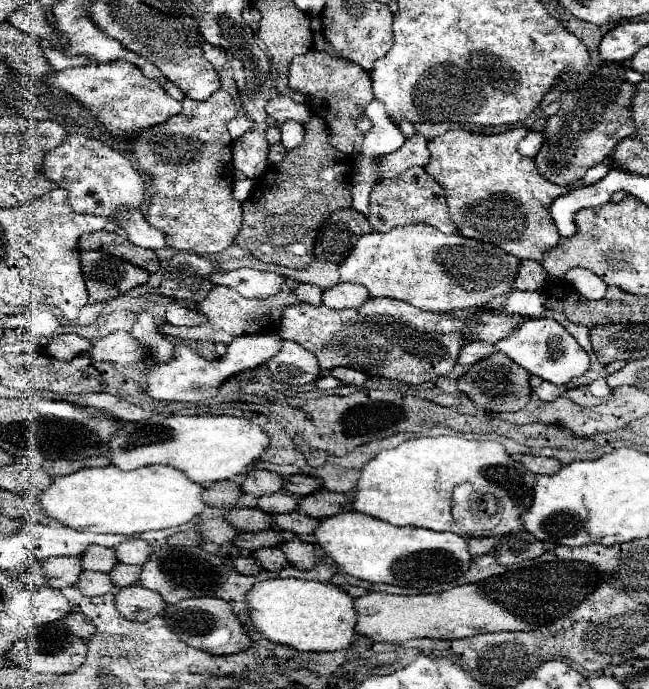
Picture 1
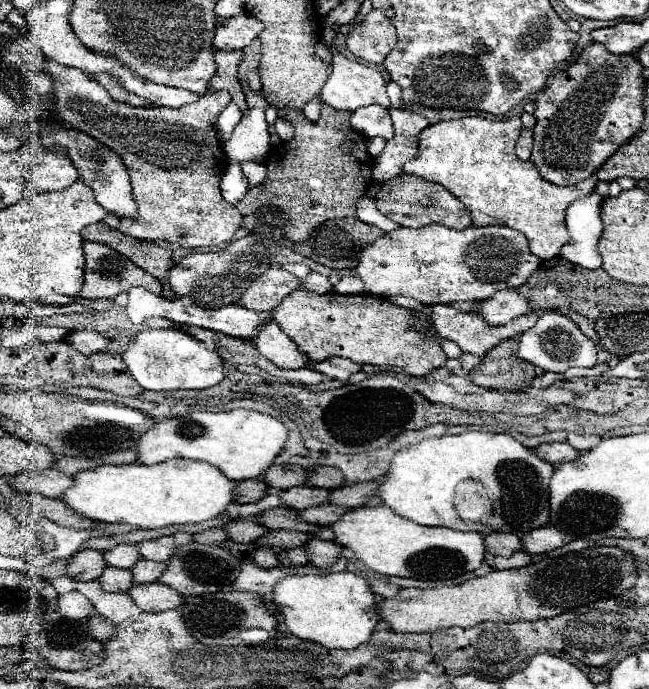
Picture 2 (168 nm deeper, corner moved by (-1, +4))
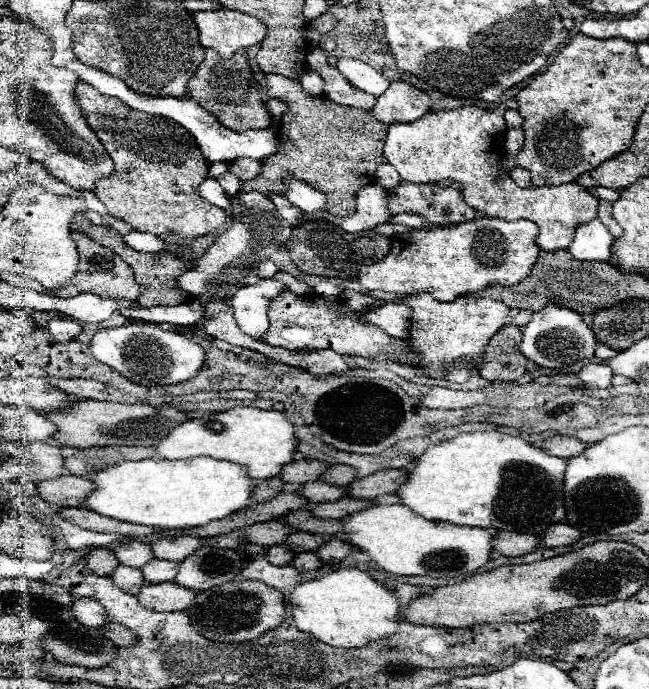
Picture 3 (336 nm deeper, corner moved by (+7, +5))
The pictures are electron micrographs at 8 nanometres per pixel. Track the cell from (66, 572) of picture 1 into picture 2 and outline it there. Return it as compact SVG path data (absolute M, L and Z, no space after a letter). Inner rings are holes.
M82 550L70 558L68 572L74 580L96 580L106 568L104 554L98 550Z

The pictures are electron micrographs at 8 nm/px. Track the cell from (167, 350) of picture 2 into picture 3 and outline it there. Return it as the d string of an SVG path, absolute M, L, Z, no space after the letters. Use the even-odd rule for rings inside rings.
M130 323L124 327L102 329L94 335L90 349L100 363L110 365L138 385L182 383L196 377L206 363L206 351L198 343L176 329L164 329L156 323Z

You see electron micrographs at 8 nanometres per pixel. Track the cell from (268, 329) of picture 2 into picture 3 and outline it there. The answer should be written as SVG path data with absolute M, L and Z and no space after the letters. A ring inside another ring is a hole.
M264 279L258 281L256 285L240 287L238 293L230 299L230 305L234 309L234 319L246 335L264 341L262 335L268 331L266 311L268 311L270 297L276 297L282 289L284 283L276 279Z

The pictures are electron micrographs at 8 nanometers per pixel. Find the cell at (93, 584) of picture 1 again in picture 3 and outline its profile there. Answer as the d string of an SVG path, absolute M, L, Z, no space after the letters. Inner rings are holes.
M118 565L110 577L112 577L112 583L114 585L118 585L120 589L124 589L130 595L138 595L140 589L142 589L142 585L144 585L142 571L140 569L134 569L134 567Z

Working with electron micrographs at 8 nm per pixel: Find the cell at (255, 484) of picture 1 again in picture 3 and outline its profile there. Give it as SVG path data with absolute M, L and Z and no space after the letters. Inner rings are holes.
M296 459L288 465L284 465L284 469L280 469L280 477L284 483L294 483L294 485L304 485L308 481L316 481L320 479L320 475L324 473L326 463L322 461L314 461L314 459Z

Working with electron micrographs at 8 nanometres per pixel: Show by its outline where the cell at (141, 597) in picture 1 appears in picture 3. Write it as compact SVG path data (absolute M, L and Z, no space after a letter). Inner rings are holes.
M170 581L170 583L144 585L140 595L136 595L136 597L146 609L154 609L154 611L182 611L188 605L192 605L196 593L192 589L186 589L186 587Z

